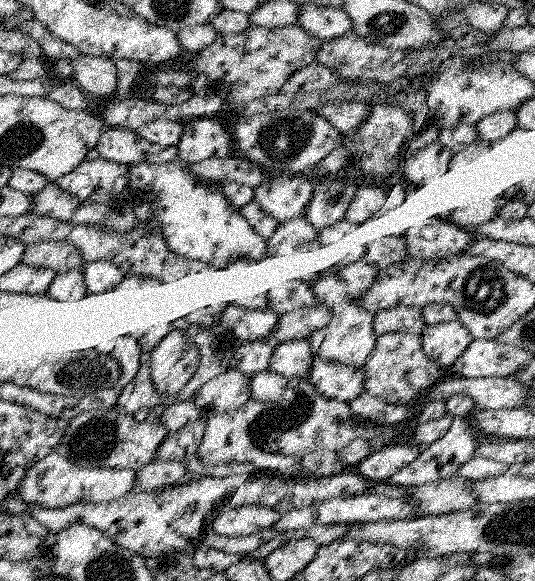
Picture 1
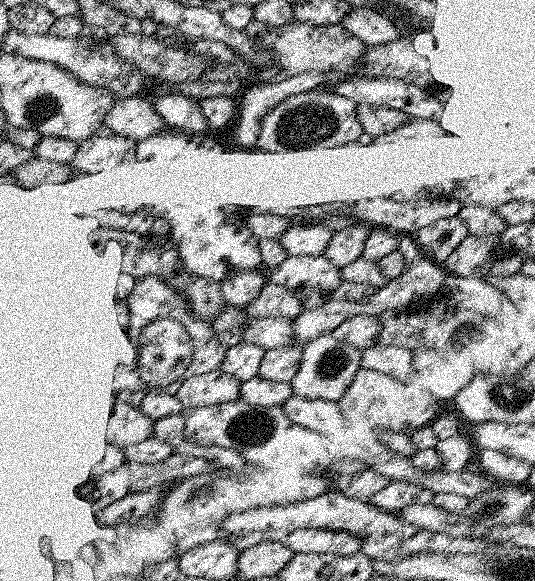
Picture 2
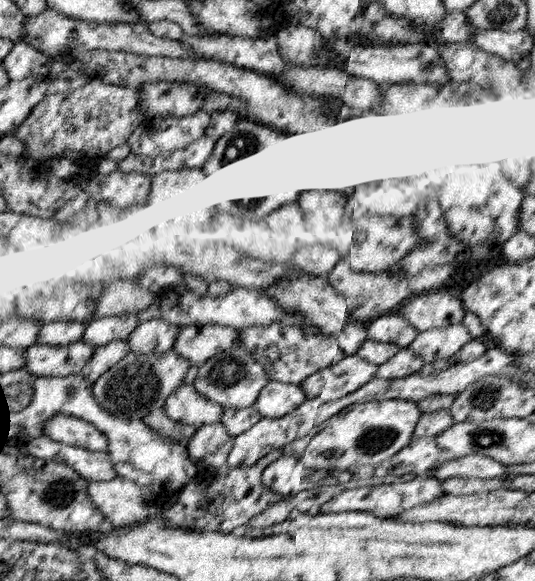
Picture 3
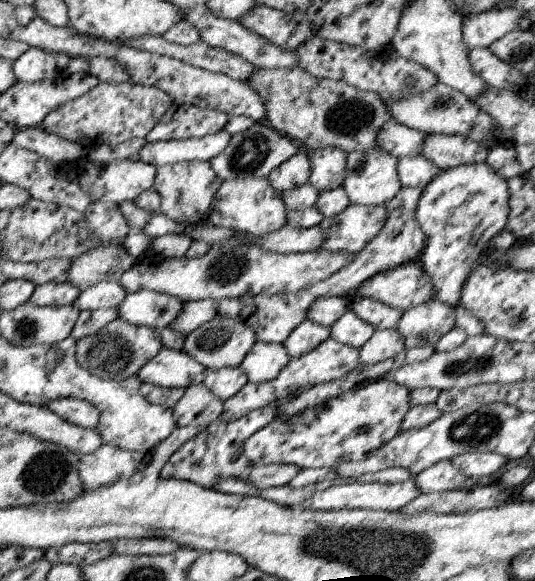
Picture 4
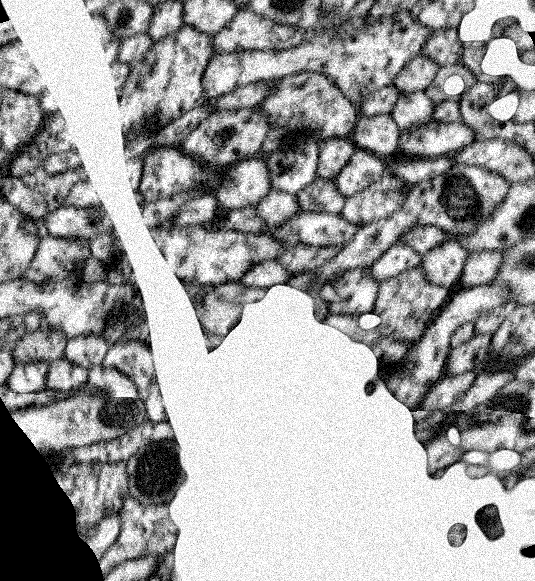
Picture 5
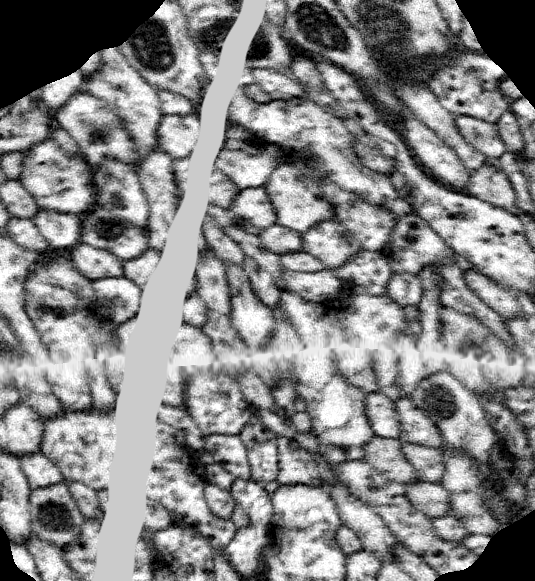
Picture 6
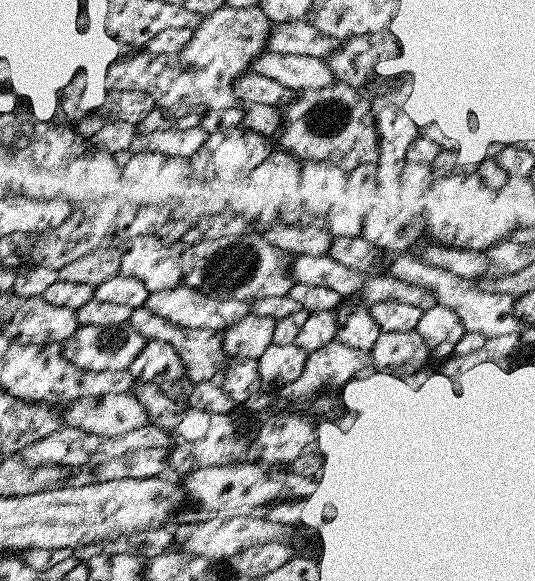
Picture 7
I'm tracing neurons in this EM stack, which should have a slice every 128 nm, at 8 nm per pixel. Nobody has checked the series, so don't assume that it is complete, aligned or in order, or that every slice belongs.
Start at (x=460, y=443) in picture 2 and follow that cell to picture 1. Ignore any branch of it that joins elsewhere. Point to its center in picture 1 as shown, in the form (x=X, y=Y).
(x=441, y=460)

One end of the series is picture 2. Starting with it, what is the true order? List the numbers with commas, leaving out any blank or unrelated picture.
2, 1, 5, 6, 7, 4, 3

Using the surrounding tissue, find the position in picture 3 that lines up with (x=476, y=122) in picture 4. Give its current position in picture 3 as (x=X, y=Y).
(x=461, y=87)

